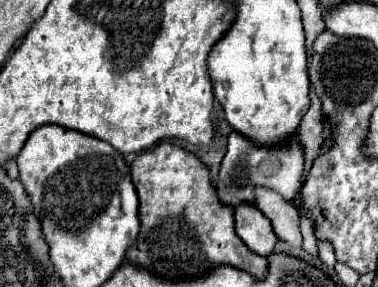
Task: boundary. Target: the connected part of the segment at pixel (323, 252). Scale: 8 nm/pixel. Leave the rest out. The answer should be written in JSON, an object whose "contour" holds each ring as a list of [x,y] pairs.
{"contour":[[[318,240],[318,256],[324,262],[324,266],[330,270],[336,262],[336,254],[334,254],[334,246],[328,240]]]}

